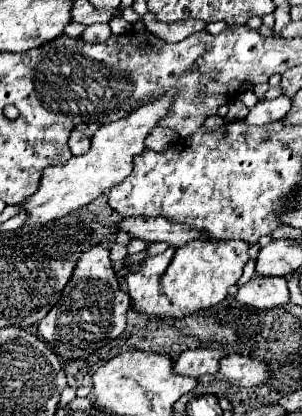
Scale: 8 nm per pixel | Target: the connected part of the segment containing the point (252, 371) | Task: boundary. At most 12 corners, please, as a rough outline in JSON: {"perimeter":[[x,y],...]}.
{"perimeter":[[225,357],[219,373],[231,385],[257,387],[271,379],[265,361]]}

